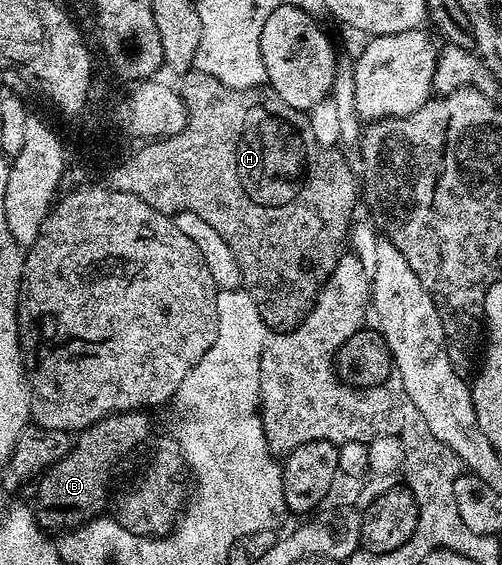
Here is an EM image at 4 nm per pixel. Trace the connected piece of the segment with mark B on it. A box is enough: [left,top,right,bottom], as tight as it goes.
[35,410,149,532]

